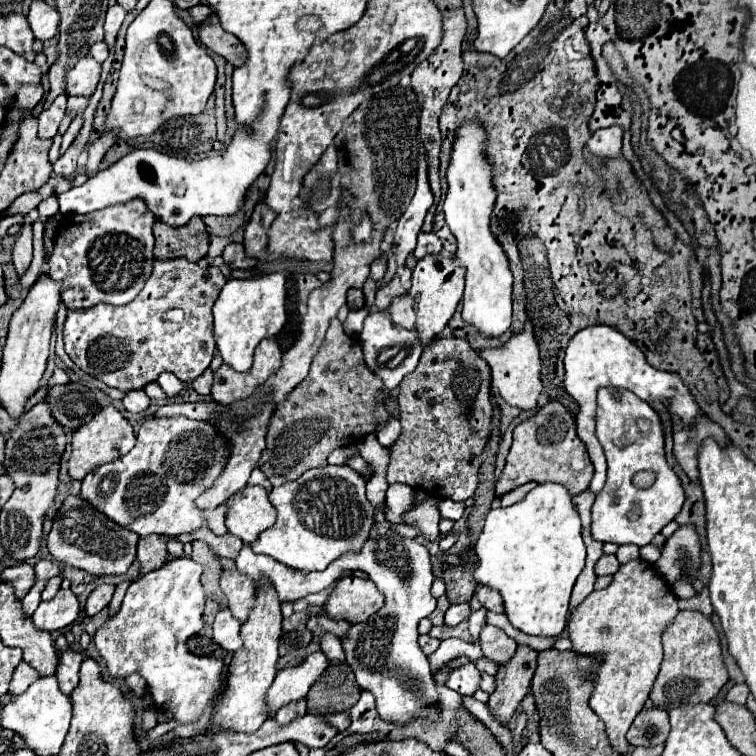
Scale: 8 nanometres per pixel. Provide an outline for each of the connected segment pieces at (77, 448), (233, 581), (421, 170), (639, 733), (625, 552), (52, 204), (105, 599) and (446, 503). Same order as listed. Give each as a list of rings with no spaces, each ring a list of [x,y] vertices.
[[[106,406],[94,416],[92,422],[80,426],[72,434],[72,456],[68,460],[68,474],[72,476],[72,480],[84,480],[84,476],[96,470],[96,466],[104,462],[112,462],[118,456],[130,452],[134,442],[136,442],[136,436],[130,422],[122,416],[122,412],[116,406]]]
[[[222,570],[220,588],[228,598],[228,608],[236,620],[246,622],[254,604],[254,584],[238,570]]]
[[[422,148],[420,150],[420,164],[418,164],[418,188],[416,188],[416,194],[414,194],[410,206],[406,208],[406,212],[398,220],[396,234],[394,234],[394,246],[386,254],[388,256],[388,272],[378,282],[380,286],[390,282],[396,276],[396,270],[404,266],[408,254],[416,248],[416,236],[420,234],[424,216],[426,216],[430,206],[432,206],[432,192],[428,186],[428,164],[426,164],[426,156],[424,156],[424,148]]]
[[[662,708],[642,710],[628,730],[628,742],[632,746],[656,746],[664,744],[670,734],[668,712]]]
[[[626,544],[626,546],[620,546],[618,548],[618,552],[616,552],[616,556],[618,556],[618,562],[620,564],[626,564],[626,562],[630,562],[630,560],[636,560],[640,554],[638,554],[638,546],[634,546],[634,544]]]
[[[50,196],[46,200],[43,200],[37,207],[39,211],[39,218],[46,220],[50,216],[56,214],[59,211],[57,196]]]
[[[100,584],[98,588],[92,590],[92,594],[88,596],[86,600],[86,614],[88,616],[94,616],[98,614],[102,608],[106,608],[112,600],[112,594],[114,594],[114,584]]]
[[[440,500],[440,514],[442,518],[450,518],[450,520],[460,520],[464,510],[466,510],[466,504],[464,502],[454,502],[454,500]]]

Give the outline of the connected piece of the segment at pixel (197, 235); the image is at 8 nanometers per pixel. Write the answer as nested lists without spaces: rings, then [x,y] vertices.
[[[194,216],[186,226],[180,228],[172,228],[158,220],[154,224],[154,236],[156,236],[154,256],[158,260],[186,258],[190,262],[198,262],[208,254],[210,236],[200,216]]]

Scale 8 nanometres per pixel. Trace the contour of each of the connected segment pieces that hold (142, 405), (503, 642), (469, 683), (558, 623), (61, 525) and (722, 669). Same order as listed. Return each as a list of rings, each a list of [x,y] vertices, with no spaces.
[[[132,390],[132,392],[126,394],[126,398],[122,400],[122,404],[124,404],[124,408],[128,412],[140,414],[140,412],[144,412],[150,406],[150,398],[142,390]]]
[[[486,624],[480,632],[480,646],[484,656],[496,664],[504,664],[506,660],[510,660],[518,648],[516,640],[506,636],[504,630],[490,624]]]
[[[472,662],[454,668],[446,680],[446,686],[462,696],[472,696],[478,690],[478,684],[480,684],[480,672]]]
[[[538,484],[524,500],[516,502],[514,506],[490,510],[484,530],[476,542],[478,568],[474,578],[478,584],[490,586],[502,594],[506,616],[524,634],[560,636],[566,628],[572,586],[586,562],[586,546],[580,532],[580,516],[572,502],[572,494],[562,484]]]
[[[68,496],[62,502],[46,542],[50,554],[58,562],[90,574],[126,574],[136,558],[136,544],[138,536],[132,530],[116,524],[80,496]]]
[[[680,610],[672,624],[668,624],[664,630],[662,638],[666,638],[664,660],[650,698],[668,706],[710,702],[728,682],[728,670],[720,650],[720,636],[712,620],[696,610]]]

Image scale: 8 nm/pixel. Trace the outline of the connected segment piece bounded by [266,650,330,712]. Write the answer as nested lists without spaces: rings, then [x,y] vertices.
[[[316,650],[302,664],[280,670],[266,696],[268,712],[278,710],[288,702],[302,700],[308,694],[314,680],[328,668],[328,664],[330,660],[326,658],[326,654],[322,650]]]

